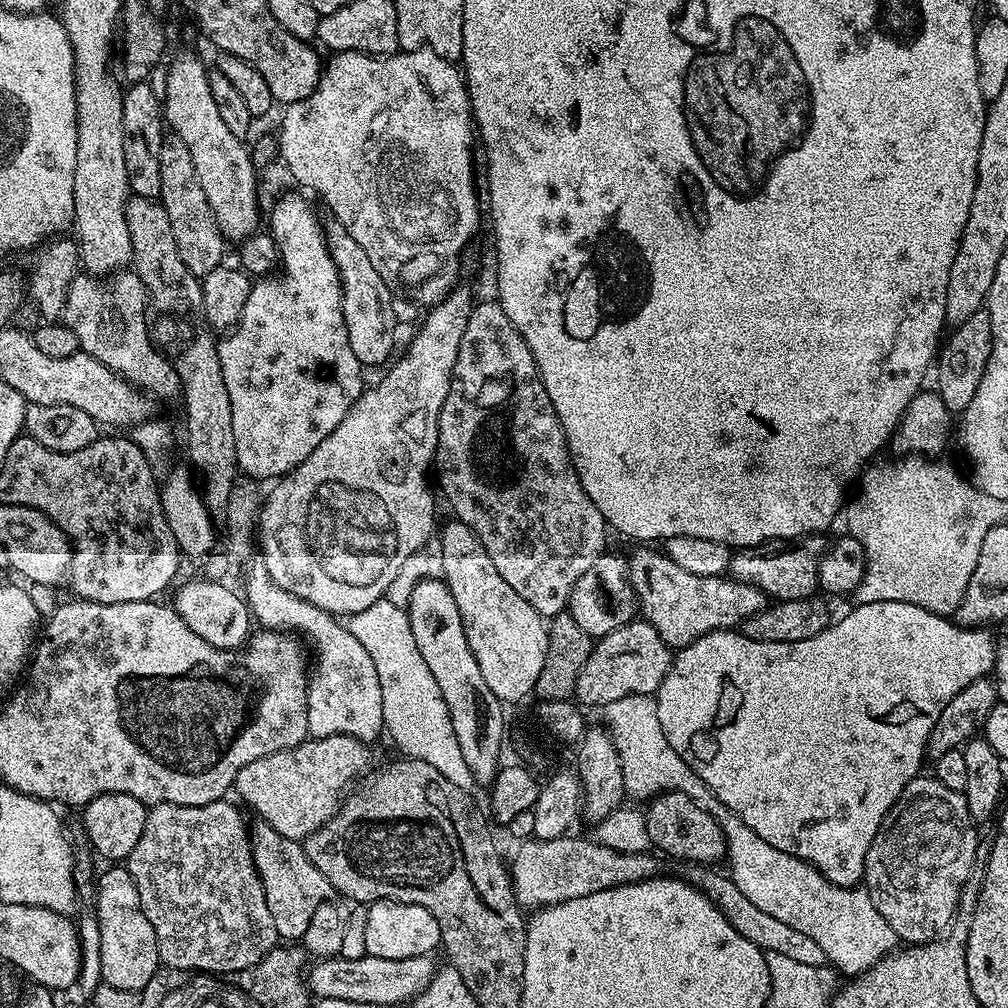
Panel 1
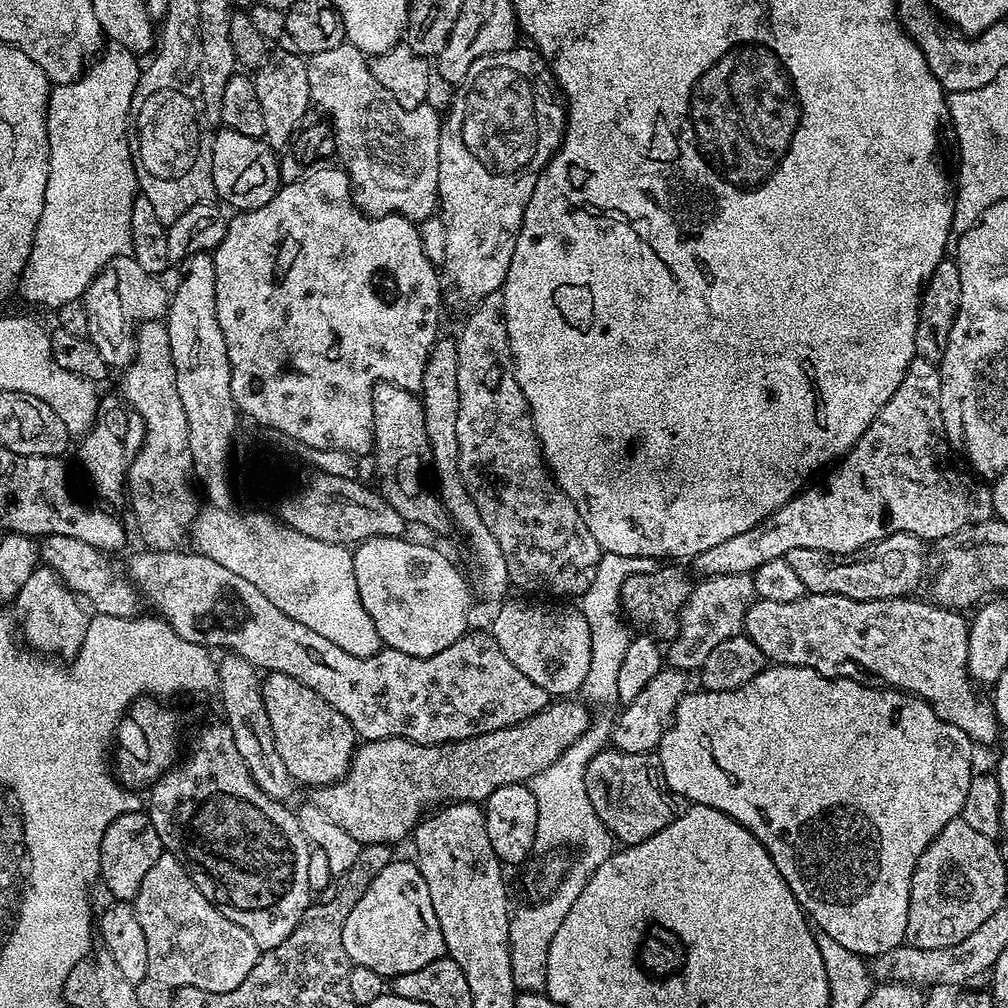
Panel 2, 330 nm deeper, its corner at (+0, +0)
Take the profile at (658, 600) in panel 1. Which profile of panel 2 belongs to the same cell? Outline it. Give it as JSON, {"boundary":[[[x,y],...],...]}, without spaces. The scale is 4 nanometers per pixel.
{"boundary":[[[805,594],[802,598],[798,598],[794,602],[770,602],[769,600],[755,599],[749,604],[746,614],[744,615],[744,627],[742,632],[749,636],[762,650],[762,654],[767,656],[773,665],[793,664],[794,666],[802,666],[803,668],[812,668],[818,674],[830,676],[833,678],[856,678],[865,672],[868,676],[877,676],[879,683],[884,686],[891,686],[901,692],[906,692],[914,696],[919,696],[921,700],[927,700],[932,705],[932,709],[938,714],[938,718],[942,718],[946,722],[950,722],[954,726],[958,726],[958,730],[966,733],[977,745],[988,744],[995,738],[998,733],[998,725],[996,723],[996,715],[992,709],[991,703],[976,700],[977,689],[974,687],[974,681],[968,675],[968,625],[967,619],[959,611],[952,611],[948,608],[940,608],[937,604],[924,600],[912,600],[916,598],[905,598],[903,596],[894,596],[890,600],[855,600],[854,598],[846,598],[838,594]]]}

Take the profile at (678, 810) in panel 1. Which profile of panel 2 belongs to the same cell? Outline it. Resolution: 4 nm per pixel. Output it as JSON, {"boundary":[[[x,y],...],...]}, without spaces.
{"boundary":[[[615,750],[600,752],[586,766],[586,790],[600,821],[624,846],[658,834],[674,818],[672,804],[668,801],[670,789],[664,783],[657,757],[652,754],[626,754]]]}

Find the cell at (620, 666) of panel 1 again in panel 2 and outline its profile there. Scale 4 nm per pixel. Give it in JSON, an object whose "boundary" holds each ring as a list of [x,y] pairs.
{"boundary":[[[722,574],[701,579],[693,587],[688,601],[678,613],[680,633],[671,637],[672,645],[666,648],[666,660],[673,668],[699,670],[710,655],[710,650],[726,638],[739,633],[744,627],[744,615],[749,604],[757,599],[754,582],[749,574]]]}

